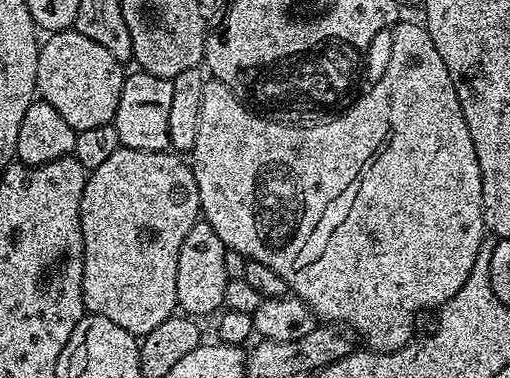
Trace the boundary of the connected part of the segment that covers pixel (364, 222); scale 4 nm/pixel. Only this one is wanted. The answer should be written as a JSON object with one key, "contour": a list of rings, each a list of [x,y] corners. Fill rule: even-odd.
{"contour":[[[400,20],[400,21],[397,21],[397,22],[396,22],[396,23],[395,23],[395,25],[393,25],[393,26],[392,26],[392,27],[391,27],[391,30],[390,30],[390,35],[391,35],[391,34],[392,34],[392,47],[390,47],[390,48],[389,48],[389,50],[388,50],[388,63],[386,63],[386,64],[385,64],[385,66],[384,66],[384,75],[382,75],[382,76],[381,76],[381,78],[380,78],[380,79],[378,79],[378,80],[377,80],[377,82],[376,82],[376,83],[374,83],[374,84],[373,84],[373,86],[372,86],[372,87],[370,87],[370,88],[369,88],[369,90],[368,90],[368,91],[366,91],[366,92],[365,92],[365,94],[364,94],[364,95],[362,95],[362,96],[361,96],[361,98],[360,98],[360,95],[359,95],[359,97],[357,97],[357,98],[356,98],[356,99],[355,99],[355,101],[353,101],[353,103],[352,103],[352,105],[351,105],[351,106],[349,106],[349,107],[348,107],[348,109],[347,109],[347,110],[345,110],[345,111],[343,111],[343,112],[341,112],[341,113],[339,113],[339,114],[337,114],[337,115],[335,115],[335,116],[332,116],[332,117],[329,117],[329,118],[328,118],[328,119],[327,119],[327,120],[321,120],[321,121],[319,121],[319,122],[317,122],[317,123],[315,123],[315,124],[289,124],[289,123],[286,123],[286,122],[282,122],[282,121],[279,121],[279,120],[273,120],[273,119],[272,119],[272,118],[271,118],[271,117],[268,117],[268,116],[261,116],[261,115],[260,115],[260,114],[259,114],[259,113],[256,113],[256,112],[253,112],[253,111],[252,111],[252,110],[251,110],[251,109],[249,109],[249,107],[247,107],[247,106],[245,106],[245,105],[244,105],[244,103],[243,103],[243,102],[241,102],[241,101],[240,101],[240,99],[239,99],[239,98],[237,98],[237,97],[236,97],[236,94],[235,94],[235,93],[234,93],[234,91],[232,91],[232,90],[231,90],[231,89],[230,89],[230,88],[226,88],[226,84],[222,84],[222,83],[221,83],[221,82],[218,82],[218,81],[215,81],[215,80],[208,80],[208,81],[205,81],[205,83],[204,83],[204,87],[203,87],[203,88],[202,88],[202,120],[198,120],[198,140],[194,140],[194,148],[193,148],[193,149],[192,149],[192,151],[190,151],[190,165],[191,165],[191,167],[192,167],[192,175],[193,175],[193,176],[194,176],[194,180],[195,180],[195,181],[196,181],[196,183],[197,183],[197,184],[198,184],[198,196],[199,196],[199,197],[200,197],[200,213],[201,213],[201,215],[202,215],[202,218],[203,218],[203,221],[206,221],[206,222],[208,222],[208,223],[209,223],[209,224],[210,224],[210,228],[214,228],[214,232],[218,232],[218,240],[222,240],[222,244],[223,244],[223,245],[224,245],[224,247],[225,247],[225,248],[227,248],[227,249],[229,249],[229,250],[233,250],[233,251],[234,251],[234,252],[240,252],[240,253],[241,253],[241,254],[242,254],[242,256],[243,256],[243,257],[244,257],[244,258],[246,258],[246,259],[247,259],[247,260],[251,260],[251,261],[254,261],[254,262],[257,262],[257,263],[258,263],[258,264],[266,264],[266,265],[267,265],[267,266],[269,266],[269,267],[270,267],[270,268],[274,268],[274,272],[278,272],[278,276],[282,276],[282,280],[286,280],[286,284],[287,284],[287,285],[288,285],[288,289],[289,289],[289,291],[291,291],[291,293],[292,293],[292,294],[293,294],[293,295],[295,295],[295,297],[297,297],[297,298],[301,298],[301,299],[302,299],[302,301],[304,301],[304,302],[305,302],[305,304],[307,304],[307,306],[308,306],[308,307],[310,307],[310,309],[312,309],[312,310],[313,310],[313,311],[314,311],[314,313],[315,313],[315,314],[316,314],[316,317],[317,317],[317,319],[320,319],[320,320],[323,320],[323,321],[324,321],[324,322],[325,322],[325,323],[328,323],[328,324],[339,324],[339,325],[340,325],[340,326],[341,326],[341,327],[344,327],[344,328],[347,328],[347,329],[348,329],[348,330],[349,330],[349,331],[351,331],[351,333],[352,333],[352,334],[353,334],[353,335],[356,335],[356,336],[358,336],[358,338],[359,338],[359,334],[360,334],[360,338],[361,338],[361,340],[362,340],[362,341],[364,341],[364,342],[361,342],[361,343],[363,343],[363,345],[364,345],[364,346],[365,346],[365,347],[367,347],[367,349],[369,349],[369,350],[371,350],[371,351],[373,351],[373,352],[379,352],[379,353],[381,353],[381,354],[385,354],[385,353],[386,353],[386,352],[394,352],[394,351],[395,351],[395,350],[397,350],[397,349],[398,349],[398,348],[402,348],[402,347],[403,347],[403,346],[404,346],[404,345],[405,345],[405,344],[407,344],[407,342],[410,342],[410,341],[413,341],[413,338],[414,338],[414,335],[415,335],[415,334],[416,334],[416,333],[417,333],[417,331],[416,331],[416,332],[415,332],[415,330],[416,330],[416,317],[418,317],[418,316],[419,316],[419,314],[420,314],[420,313],[422,313],[422,312],[423,312],[423,310],[432,310],[432,309],[433,309],[433,310],[432,310],[432,311],[435,311],[435,310],[436,310],[436,309],[437,309],[437,308],[439,308],[439,307],[441,307],[441,306],[444,306],[444,305],[446,305],[446,304],[447,304],[447,303],[448,303],[448,302],[449,302],[449,301],[450,301],[450,299],[451,299],[451,298],[452,298],[452,297],[453,297],[453,296],[454,296],[454,292],[458,292],[458,291],[459,291],[459,290],[460,290],[460,289],[461,289],[461,288],[462,288],[462,287],[463,287],[463,286],[464,286],[464,285],[465,285],[465,284],[466,284],[466,276],[470,276],[470,268],[474,268],[474,260],[475,260],[475,259],[476,259],[476,257],[477,257],[477,256],[478,256],[478,252],[479,252],[479,251],[480,251],[480,245],[482,245],[482,244],[483,244],[483,243],[484,243],[484,241],[486,241],[486,227],[485,227],[485,224],[484,224],[484,205],[483,205],[483,204],[482,204],[482,172],[481,172],[481,171],[480,171],[480,169],[479,169],[479,168],[478,168],[478,156],[477,156],[477,155],[476,155],[476,153],[475,153],[475,152],[474,152],[474,140],[470,140],[470,128],[466,128],[466,120],[465,120],[465,119],[464,119],[464,117],[463,117],[463,116],[462,116],[462,108],[461,108],[461,107],[460,107],[460,101],[459,101],[459,100],[458,100],[458,92],[454,92],[454,84],[453,84],[453,83],[452,83],[452,81],[451,81],[451,80],[450,80],[450,72],[446,72],[446,64],[442,64],[442,56],[438,56],[438,48],[434,48],[434,40],[430,40],[430,32],[429,32],[429,31],[428,31],[428,27],[427,27],[427,26],[425,26],[425,25],[423,25],[423,24],[421,24],[421,23],[420,23],[420,22],[419,22],[419,21],[416,21],[416,22],[403,22],[403,20]],[[388,128],[390,128],[390,130],[392,130],[392,128],[394,128],[394,130],[398,130],[398,132],[406,132],[406,134],[410,134],[410,148],[412,148],[412,146],[416,146],[416,150],[420,150],[420,154],[380,154],[380,160],[378,160],[378,162],[386,162],[386,164],[390,164],[390,186],[376,186],[376,188],[374,188],[374,186],[372,186],[372,190],[364,190],[364,196],[362,196],[362,192],[360,192],[360,200],[358,200],[358,222],[356,222],[356,224],[358,224],[358,226],[356,226],[356,232],[354,232],[354,230],[352,230],[352,240],[346,240],[346,244],[344,244],[344,240],[342,240],[342,242],[340,242],[340,248],[338,248],[338,256],[334,256],[334,254],[328,254],[328,258],[332,258],[332,262],[330,262],[330,264],[334,264],[334,268],[332,268],[332,266],[330,266],[330,264],[326,264],[326,256],[324,256],[324,260],[322,260],[322,262],[324,262],[324,264],[320,264],[320,266],[318,266],[318,270],[306,270],[306,272],[298,272],[298,270],[302,270],[302,268],[304,268],[304,266],[306,266],[306,264],[308,264],[308,262],[310,262],[310,260],[312,260],[312,252],[298,252],[298,248],[296,248],[296,254],[294,254],[294,256],[292,256],[292,254],[290,254],[290,256],[288,256],[288,242],[286,242],[286,240],[288,240],[288,230],[294,230],[294,228],[292,228],[292,226],[294,226],[294,216],[296,216],[296,212],[302,212],[302,222],[310,222],[310,218],[314,218],[314,220],[312,220],[312,224],[314,224],[314,226],[316,226],[316,222],[318,222],[318,216],[320,216],[320,212],[322,212],[322,210],[324,210],[324,206],[326,206],[326,202],[328,202],[328,200],[330,200],[330,198],[332,198],[332,196],[334,196],[334,194],[332,194],[332,188],[334,188],[334,174],[332,174],[332,172],[334,172],[334,170],[336,170],[336,164],[340,164],[340,166],[342,166],[342,164],[344,164],[344,168],[340,168],[340,172],[348,172],[348,178],[352,178],[352,176],[354,176],[354,174],[356,174],[356,170],[358,170],[358,166],[360,166],[360,164],[362,164],[362,162],[364,162],[364,158],[366,158],[366,156],[370,156],[370,154],[368,154],[368,152],[372,152],[372,148],[374,148],[374,144],[378,144],[378,142],[380,142],[380,138],[382,138],[382,136],[384,136],[384,134],[386,134],[386,130],[388,130]]]}

